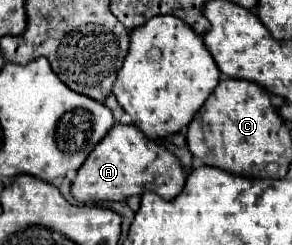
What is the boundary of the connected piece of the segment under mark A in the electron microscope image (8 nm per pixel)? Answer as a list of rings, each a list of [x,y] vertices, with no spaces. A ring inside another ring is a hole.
[[[117,123],[77,171],[71,195],[79,203],[125,201],[127,197],[143,195],[145,191],[155,191],[163,199],[173,199],[185,187],[185,177],[179,159],[171,151],[147,139],[139,127]]]

